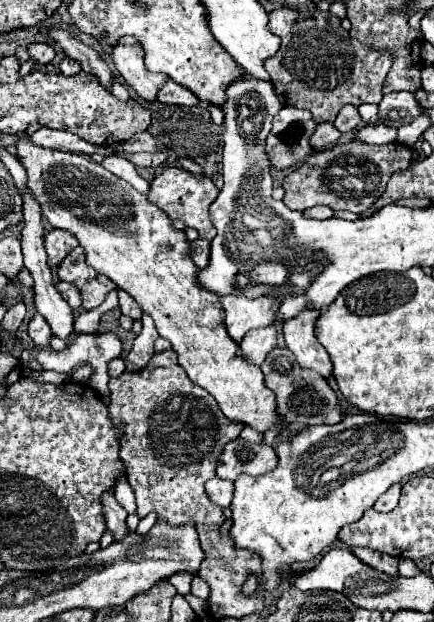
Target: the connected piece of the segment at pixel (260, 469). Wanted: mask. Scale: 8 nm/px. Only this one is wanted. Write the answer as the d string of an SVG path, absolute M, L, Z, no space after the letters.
M240 437L228 443L218 461L218 477L236 481L238 475L264 475L278 467L278 455L268 445L246 443Z

